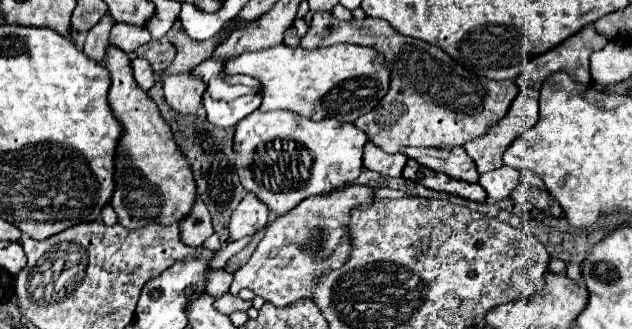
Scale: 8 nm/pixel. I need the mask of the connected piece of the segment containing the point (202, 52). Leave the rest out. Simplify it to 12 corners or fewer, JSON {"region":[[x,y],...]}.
{"region":[[180,21],[168,31],[178,53],[170,67],[158,75],[184,73],[208,59],[222,41],[194,41]]}

